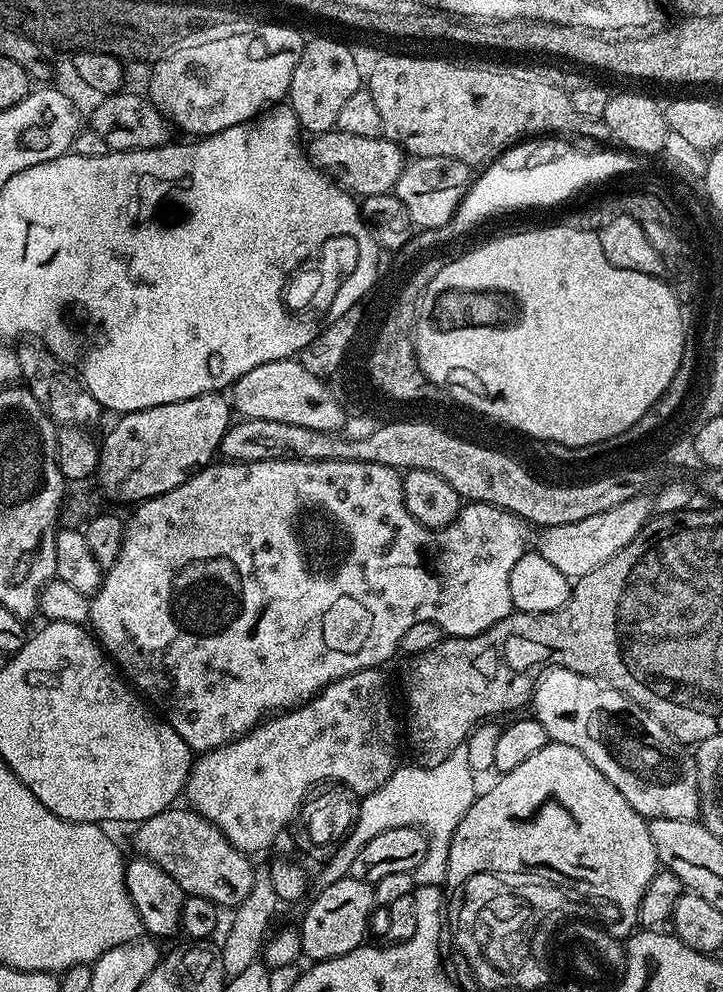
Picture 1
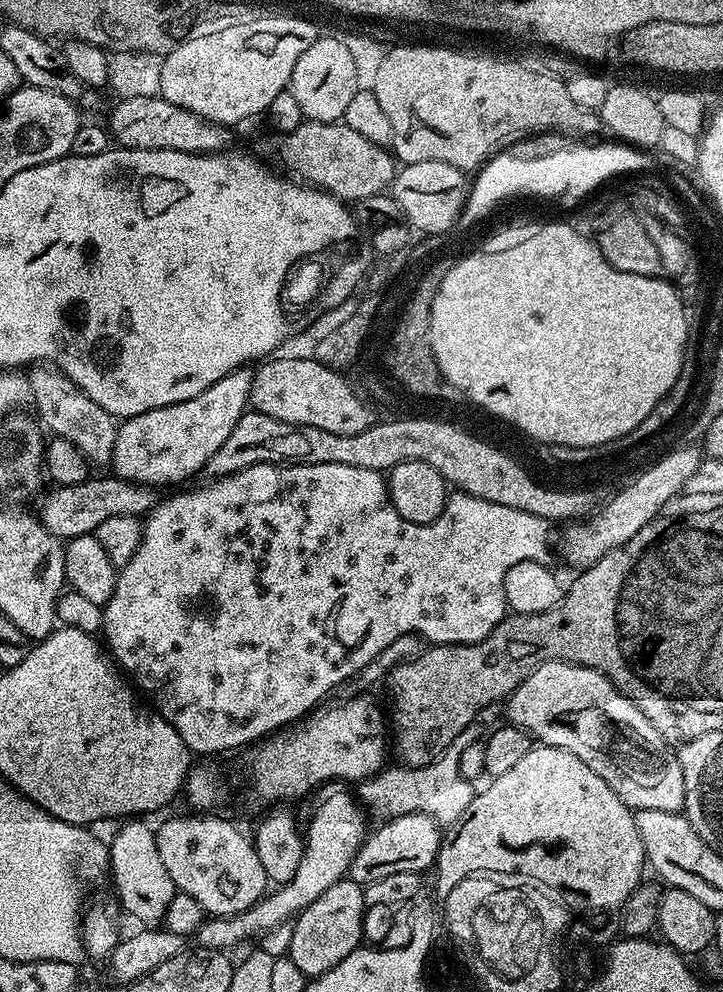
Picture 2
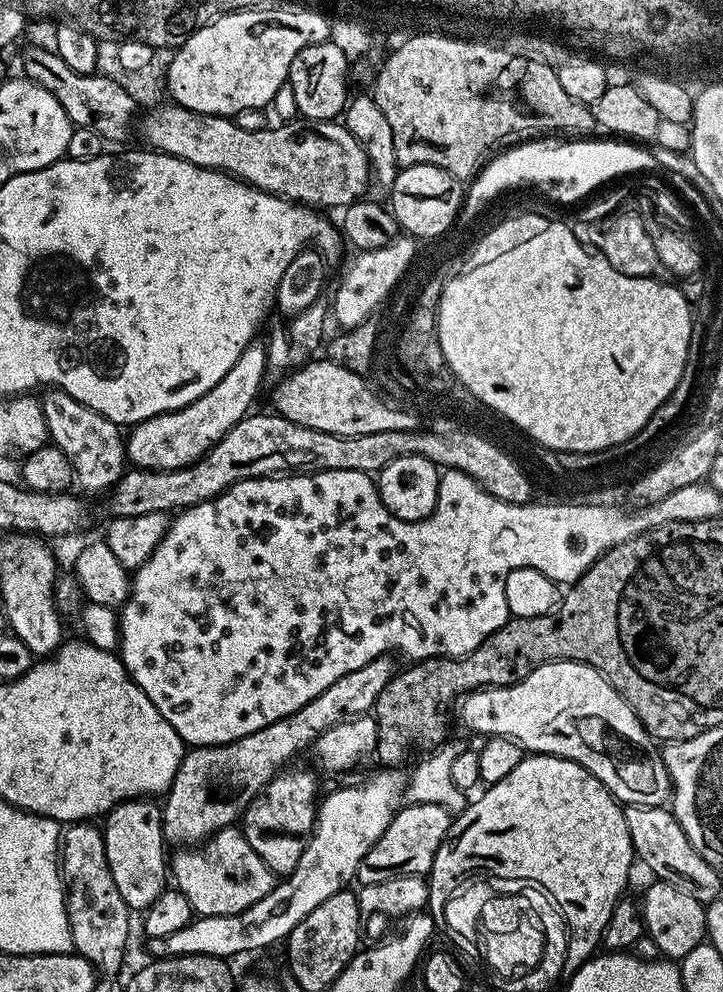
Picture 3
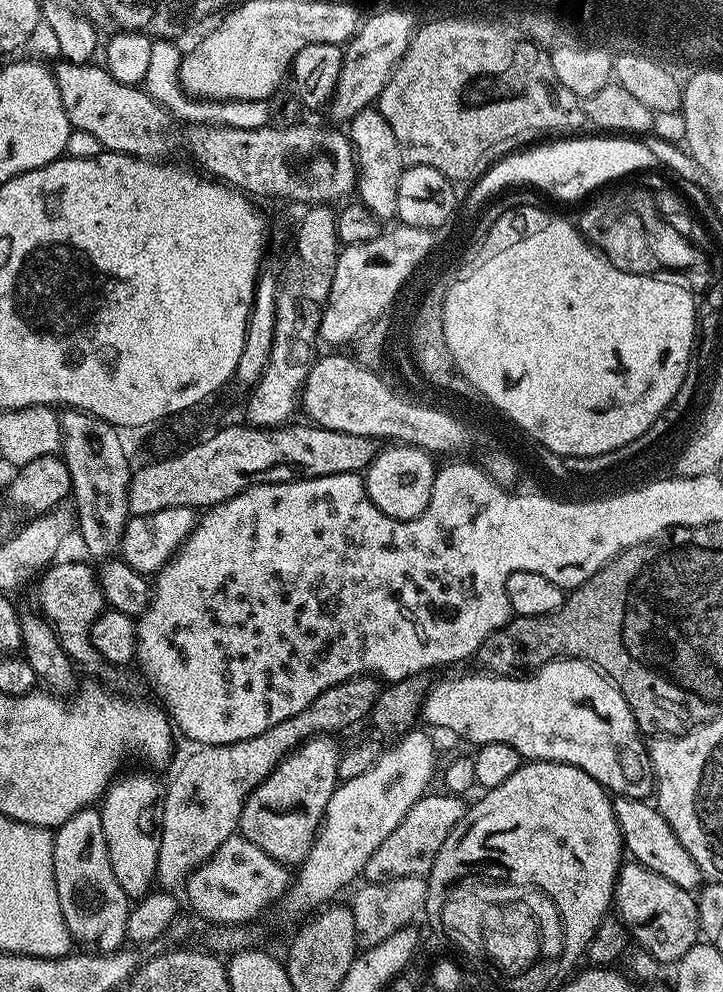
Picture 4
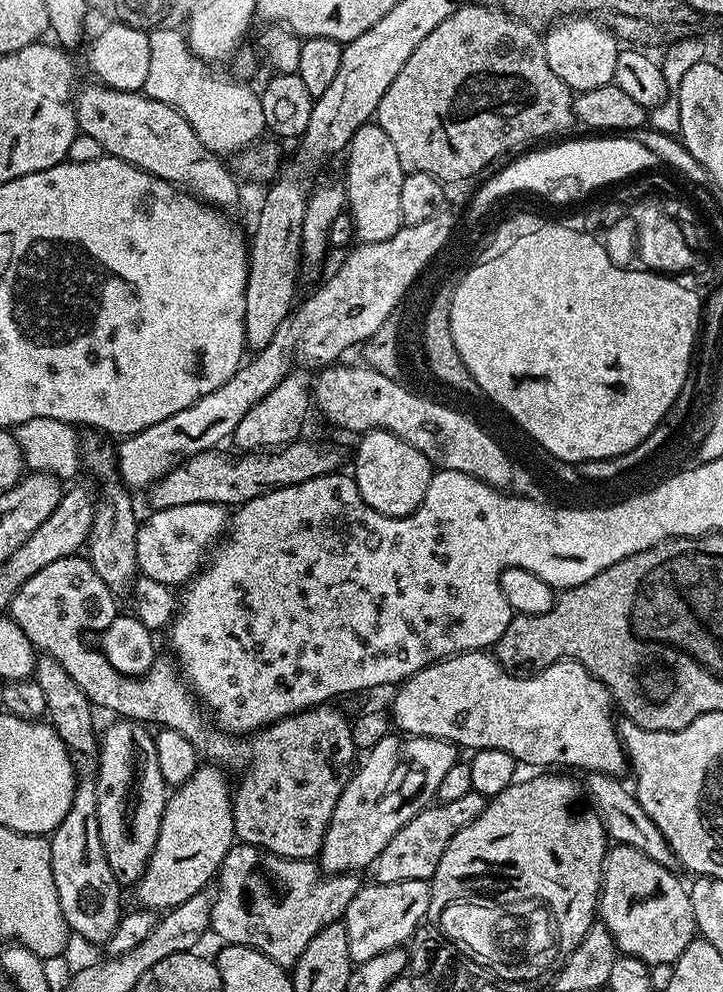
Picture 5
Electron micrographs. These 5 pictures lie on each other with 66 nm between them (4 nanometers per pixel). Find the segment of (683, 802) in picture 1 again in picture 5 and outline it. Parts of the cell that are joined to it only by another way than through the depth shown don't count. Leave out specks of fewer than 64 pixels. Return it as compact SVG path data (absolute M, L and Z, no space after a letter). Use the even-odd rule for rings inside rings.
M487 651L460 652L434 662L395 689L390 720L409 736L429 736L451 740L461 749L493 748L506 750L521 765L565 764L568 768L581 768L584 774L600 772L603 776L623 777L629 767L624 745L620 742L617 721L612 721L614 701L607 686L593 676L585 664L576 660L555 660L541 672L512 675L501 668L495 655Z

